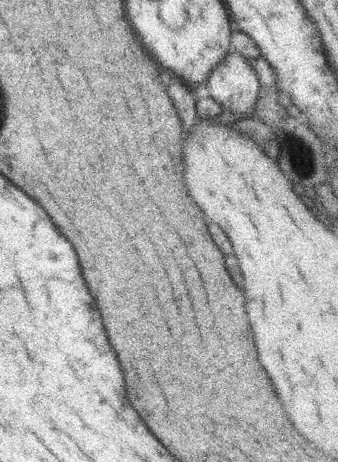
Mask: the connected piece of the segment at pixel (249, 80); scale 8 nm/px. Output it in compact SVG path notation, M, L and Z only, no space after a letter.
M230 48L226 57L206 78L202 92L219 103L222 110L227 110L234 114L246 114L254 110L260 87L258 76L250 65L250 59L237 54Z

